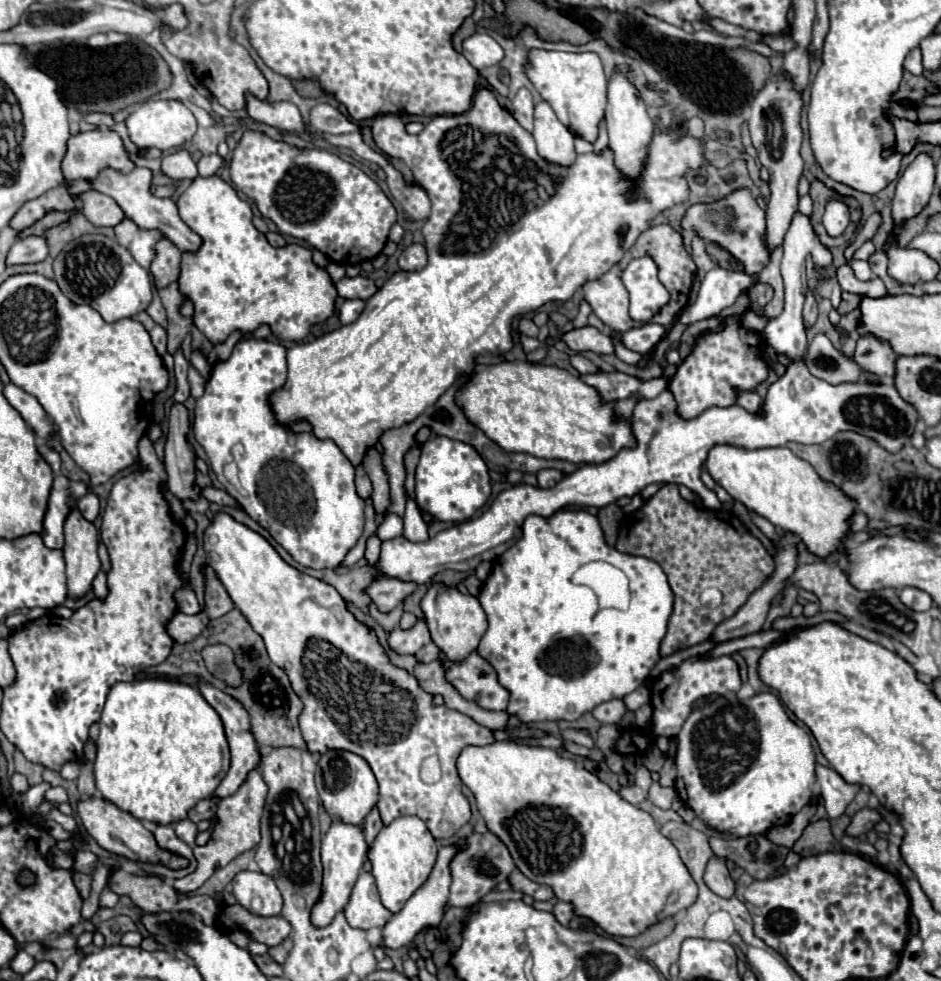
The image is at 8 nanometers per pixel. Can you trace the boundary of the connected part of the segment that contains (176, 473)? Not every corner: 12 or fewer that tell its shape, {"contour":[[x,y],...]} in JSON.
{"contour":[[174,404],[164,466],[168,490],[196,498],[188,410]]}

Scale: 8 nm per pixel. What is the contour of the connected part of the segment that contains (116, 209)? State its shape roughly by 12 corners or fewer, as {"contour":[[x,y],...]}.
{"contour":[[88,190],[78,198],[94,226],[112,228],[124,216],[110,196]]}

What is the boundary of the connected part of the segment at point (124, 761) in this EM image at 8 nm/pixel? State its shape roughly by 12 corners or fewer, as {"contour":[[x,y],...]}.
{"contour":[[178,680],[118,682],[96,788],[184,820],[230,768],[224,726]]}

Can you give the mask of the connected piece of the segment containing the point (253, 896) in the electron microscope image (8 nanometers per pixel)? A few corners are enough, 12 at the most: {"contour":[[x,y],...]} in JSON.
{"contour":[[238,872],[236,902],[256,916],[278,916],[282,894],[262,872]]}

